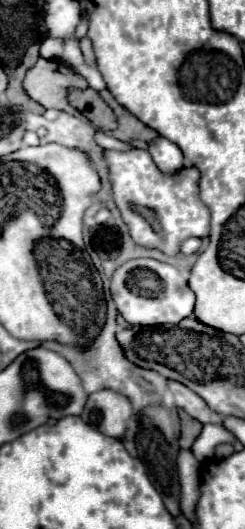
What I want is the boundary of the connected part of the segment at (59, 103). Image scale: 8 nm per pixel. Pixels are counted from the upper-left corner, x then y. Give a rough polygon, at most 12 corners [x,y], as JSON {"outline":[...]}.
{"outline":[[38,58],[24,90],[44,108],[74,112],[68,90],[88,82],[58,60]]}

